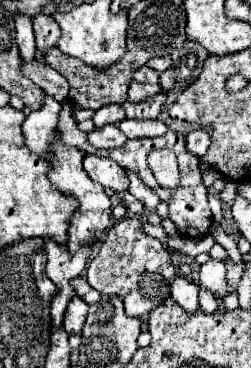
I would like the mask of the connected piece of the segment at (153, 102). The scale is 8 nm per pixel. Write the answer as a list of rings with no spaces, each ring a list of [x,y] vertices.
[[[160,93],[158,97],[154,97],[150,101],[144,101],[144,103],[126,101],[122,105],[122,109],[126,111],[126,117],[130,117],[130,119],[156,119],[162,105],[164,105],[164,93]]]

